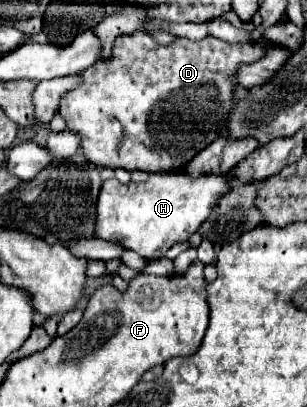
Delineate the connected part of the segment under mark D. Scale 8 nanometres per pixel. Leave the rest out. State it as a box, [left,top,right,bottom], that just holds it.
[60,31,266,171]

